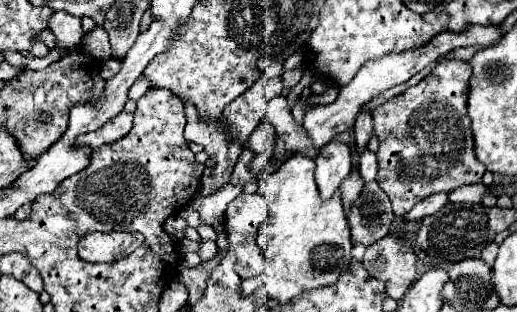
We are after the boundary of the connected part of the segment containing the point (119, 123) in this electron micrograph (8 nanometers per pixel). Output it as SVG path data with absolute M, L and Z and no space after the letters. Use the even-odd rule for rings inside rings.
M118 114L114 116L112 120L108 120L104 126L100 126L98 130L94 132L88 132L88 134L82 134L76 142L76 146L88 146L90 150L98 150L106 144L114 144L118 142L120 138L124 138L132 128L132 114Z

